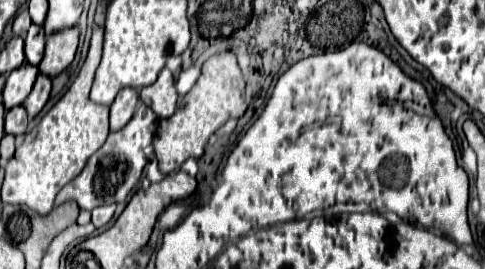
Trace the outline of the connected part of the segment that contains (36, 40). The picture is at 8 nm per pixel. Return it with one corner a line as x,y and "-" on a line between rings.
32,25
26,35
26,61
30,65
40,65
44,47
46,47
46,33
42,31
42,25

